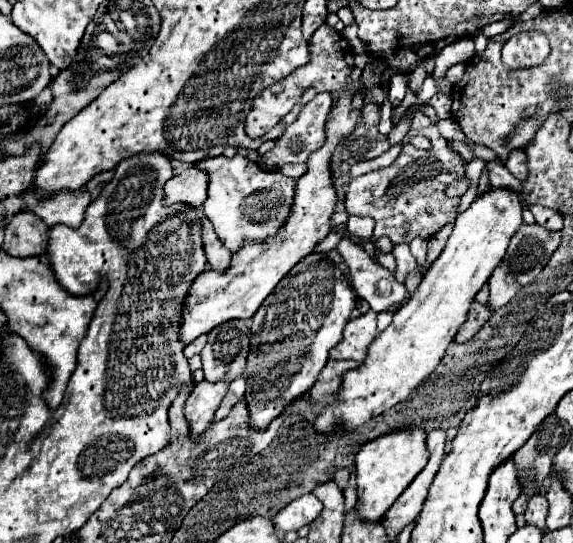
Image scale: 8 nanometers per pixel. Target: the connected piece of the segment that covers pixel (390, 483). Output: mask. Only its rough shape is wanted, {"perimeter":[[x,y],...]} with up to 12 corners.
{"perimeter":[[399,429],[355,457],[357,509],[381,521],[427,465],[427,433]]}

